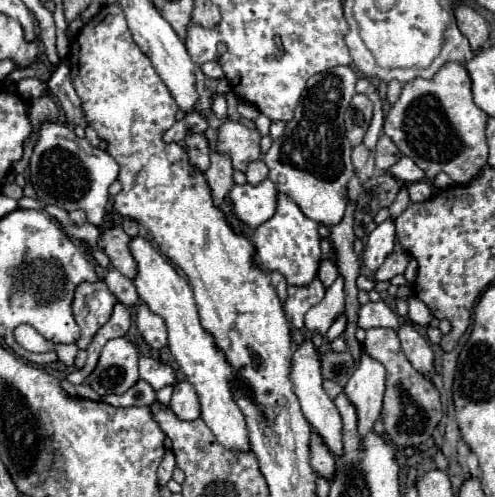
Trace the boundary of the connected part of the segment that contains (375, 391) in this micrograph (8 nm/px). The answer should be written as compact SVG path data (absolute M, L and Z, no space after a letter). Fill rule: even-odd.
M363 352L361 362L351 374L345 394L359 414L359 434L369 434L379 420L383 394L385 394L385 370L383 366Z

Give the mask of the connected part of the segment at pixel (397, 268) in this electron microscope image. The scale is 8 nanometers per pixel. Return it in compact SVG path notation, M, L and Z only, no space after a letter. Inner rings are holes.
M393 252L393 254L389 254L389 256L385 258L383 266L375 272L375 278L377 278L377 280L391 280L393 276L403 274L405 268L407 268L407 264L409 264L407 252Z

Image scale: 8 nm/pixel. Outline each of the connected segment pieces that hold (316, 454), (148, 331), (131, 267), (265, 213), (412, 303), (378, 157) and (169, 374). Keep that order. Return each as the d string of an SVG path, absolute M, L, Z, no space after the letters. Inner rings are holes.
M311 434L311 466L319 476L327 480L331 480L335 474L335 458L317 434Z
M141 304L139 312L137 312L137 328L143 336L143 340L155 348L161 350L167 346L167 328L161 316L153 314L145 304Z
M107 214L105 222L99 226L101 228L101 238L99 238L99 248L109 256L111 266L117 268L121 274L125 274L127 278L135 276L135 260L129 252L129 236L123 232L121 226L117 226L111 218L111 214Z
M263 180L259 186L235 184L229 198L233 204L235 218L241 220L251 230L255 230L259 224L263 224L275 214L277 190L271 180Z
M411 296L409 298L409 320L417 326L427 326L431 322L431 312L429 308L417 298L417 296Z
M381 134L379 140L377 140L377 148L375 148L375 166L379 170L387 170L399 158L401 158L399 148L391 142L391 138L387 138L385 134Z
M145 356L139 358L139 376L145 382L149 382L153 386L153 390L159 390L165 384L175 384L177 382L175 372L171 370L171 366L161 364L155 358L145 358Z

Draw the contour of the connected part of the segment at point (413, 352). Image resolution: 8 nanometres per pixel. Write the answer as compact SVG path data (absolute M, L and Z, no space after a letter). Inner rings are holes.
M403 320L403 324L399 326L397 336L401 340L403 354L413 364L413 368L423 374L429 374L433 370L433 350L429 346L427 338L423 338L417 332L417 328L407 320Z

